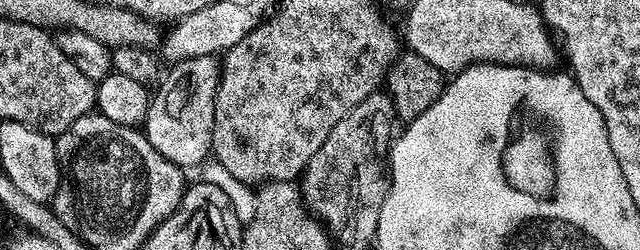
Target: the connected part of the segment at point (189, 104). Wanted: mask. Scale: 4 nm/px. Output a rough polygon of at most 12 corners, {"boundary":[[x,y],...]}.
{"boundary":[[217,56],[184,58],[151,96],[148,143],[189,171],[211,156]]}

